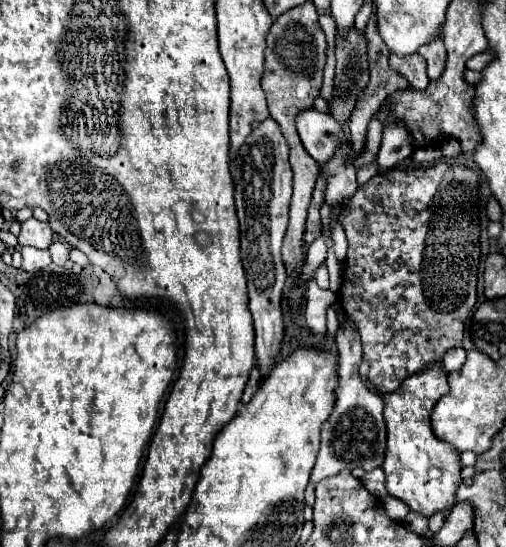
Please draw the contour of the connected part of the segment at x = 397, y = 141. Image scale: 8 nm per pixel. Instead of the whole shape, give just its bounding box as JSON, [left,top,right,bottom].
[377,129,413,173]

